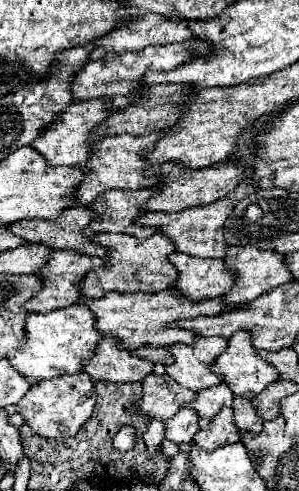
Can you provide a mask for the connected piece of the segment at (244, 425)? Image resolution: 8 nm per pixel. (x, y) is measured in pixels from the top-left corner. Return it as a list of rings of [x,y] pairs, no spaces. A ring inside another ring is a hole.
[[[235,396],[233,400],[233,412],[235,412],[235,424],[241,432],[261,432],[263,420],[259,420],[259,412],[251,408],[251,400],[243,400],[243,396]]]

